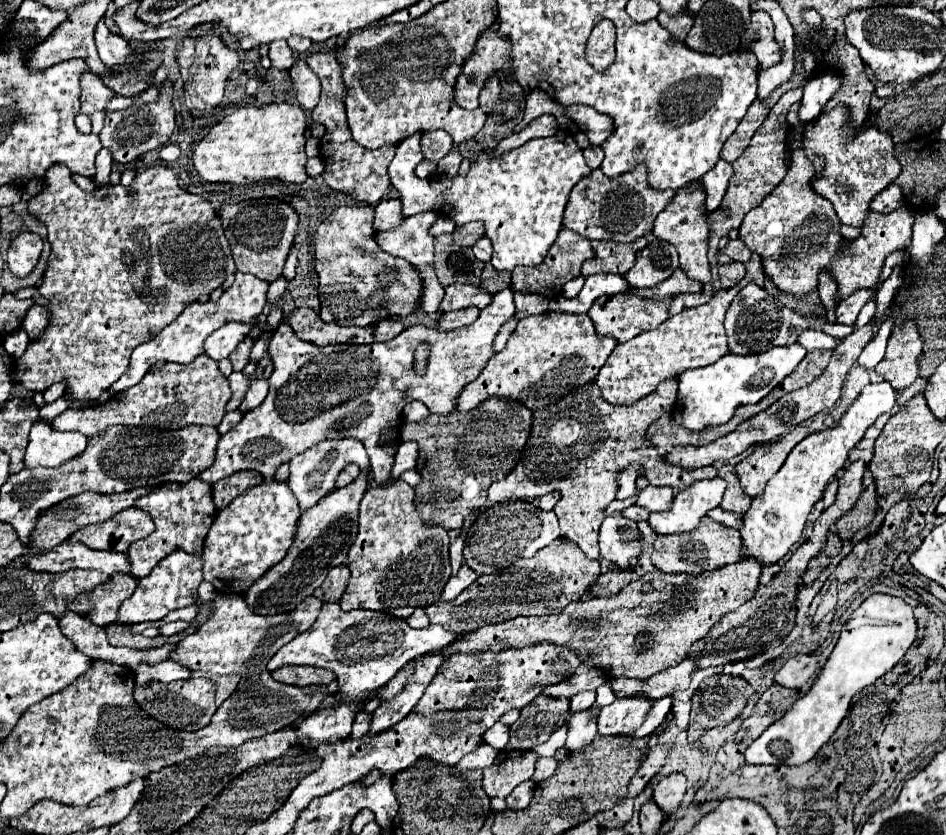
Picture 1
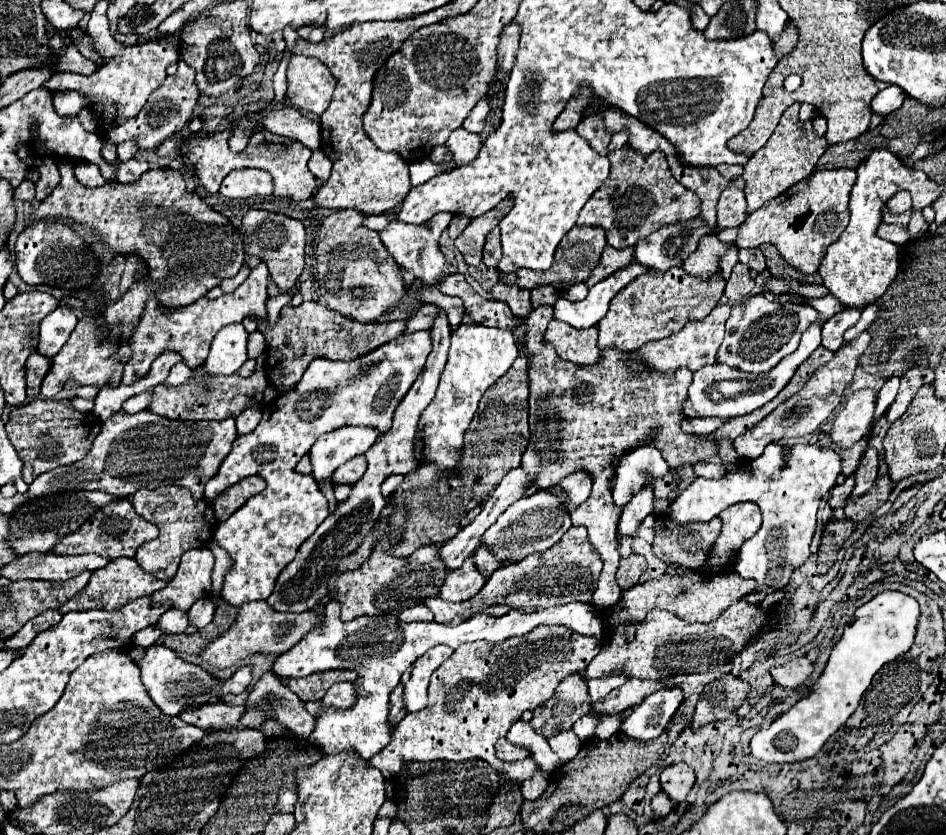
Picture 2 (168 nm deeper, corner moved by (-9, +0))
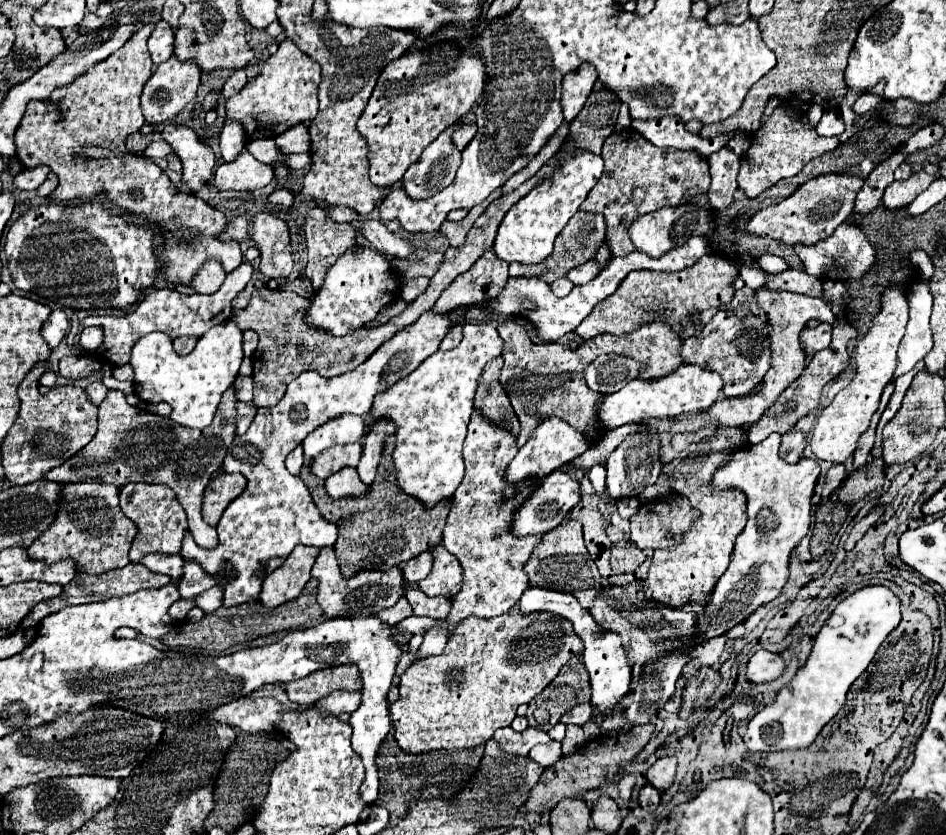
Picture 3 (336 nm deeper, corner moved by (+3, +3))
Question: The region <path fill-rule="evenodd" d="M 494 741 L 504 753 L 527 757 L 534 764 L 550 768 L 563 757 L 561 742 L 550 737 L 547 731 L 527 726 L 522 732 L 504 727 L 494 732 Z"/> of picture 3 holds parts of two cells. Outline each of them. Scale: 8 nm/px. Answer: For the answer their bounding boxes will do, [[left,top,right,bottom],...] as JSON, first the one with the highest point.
[[493,726,555,757],[527,740,563,768]]

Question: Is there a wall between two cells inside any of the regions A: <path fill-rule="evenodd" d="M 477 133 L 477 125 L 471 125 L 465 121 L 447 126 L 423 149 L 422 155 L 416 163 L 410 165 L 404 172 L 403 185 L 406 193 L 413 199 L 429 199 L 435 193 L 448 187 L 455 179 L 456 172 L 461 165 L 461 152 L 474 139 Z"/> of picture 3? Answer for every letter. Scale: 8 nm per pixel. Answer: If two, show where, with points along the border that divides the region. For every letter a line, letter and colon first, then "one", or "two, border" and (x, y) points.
A: two, border (461, 122), (451, 134), (453, 144), (461, 151)

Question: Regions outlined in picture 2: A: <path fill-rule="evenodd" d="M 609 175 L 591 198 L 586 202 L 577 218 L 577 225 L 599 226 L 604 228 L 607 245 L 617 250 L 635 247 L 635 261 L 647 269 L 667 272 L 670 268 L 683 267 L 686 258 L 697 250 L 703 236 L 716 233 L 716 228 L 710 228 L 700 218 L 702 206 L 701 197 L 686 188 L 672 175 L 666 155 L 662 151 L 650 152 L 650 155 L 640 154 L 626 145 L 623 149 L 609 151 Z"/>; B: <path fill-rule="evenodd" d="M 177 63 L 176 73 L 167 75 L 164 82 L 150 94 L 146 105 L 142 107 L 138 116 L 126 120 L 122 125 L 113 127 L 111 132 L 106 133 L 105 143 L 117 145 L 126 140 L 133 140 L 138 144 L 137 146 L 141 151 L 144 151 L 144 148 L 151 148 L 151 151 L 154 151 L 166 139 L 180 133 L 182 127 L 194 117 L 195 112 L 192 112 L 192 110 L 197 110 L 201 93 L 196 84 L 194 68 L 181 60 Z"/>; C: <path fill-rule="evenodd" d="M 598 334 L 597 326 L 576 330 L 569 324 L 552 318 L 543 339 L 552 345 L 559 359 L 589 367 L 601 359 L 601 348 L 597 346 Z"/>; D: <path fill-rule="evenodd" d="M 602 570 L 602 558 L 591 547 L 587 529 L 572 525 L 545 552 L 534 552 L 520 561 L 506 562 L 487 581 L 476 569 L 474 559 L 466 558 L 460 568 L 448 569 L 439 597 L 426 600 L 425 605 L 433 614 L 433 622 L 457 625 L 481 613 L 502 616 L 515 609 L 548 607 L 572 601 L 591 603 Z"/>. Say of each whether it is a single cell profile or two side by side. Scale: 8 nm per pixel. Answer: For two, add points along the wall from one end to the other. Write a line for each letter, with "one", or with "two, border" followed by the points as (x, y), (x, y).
A: two, border (699, 215), (684, 219), (681, 222), (668, 223), (659, 227), (640, 239), (635, 246)
B: one
C: one
D: two, border (487, 581), (473, 596), (464, 601), (449, 601), (439, 597)

